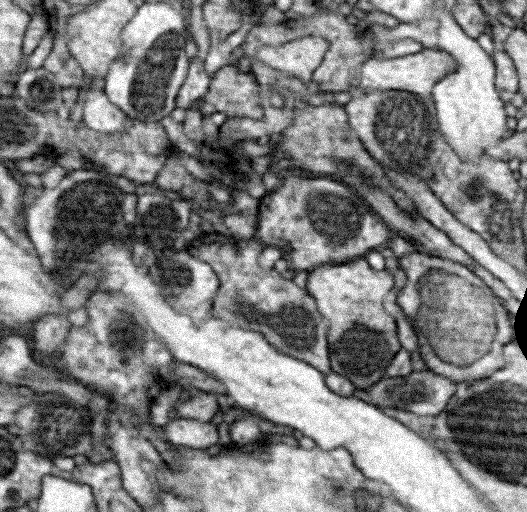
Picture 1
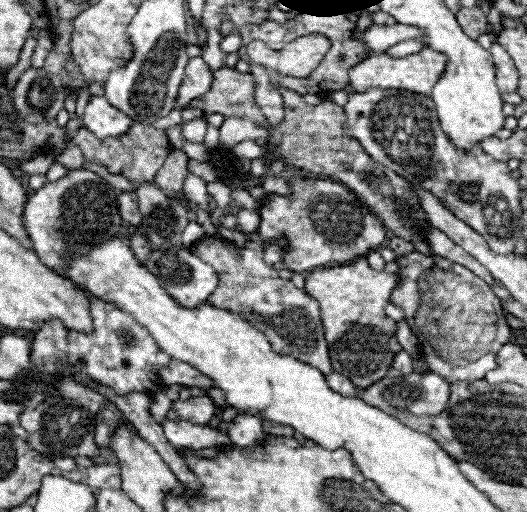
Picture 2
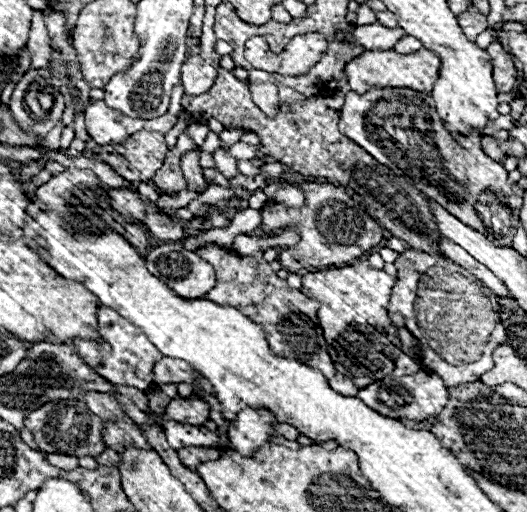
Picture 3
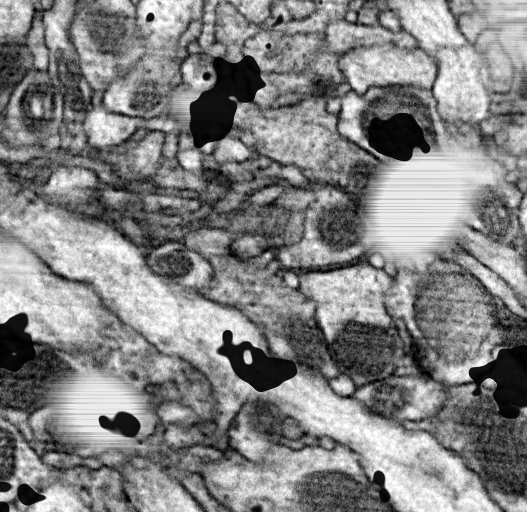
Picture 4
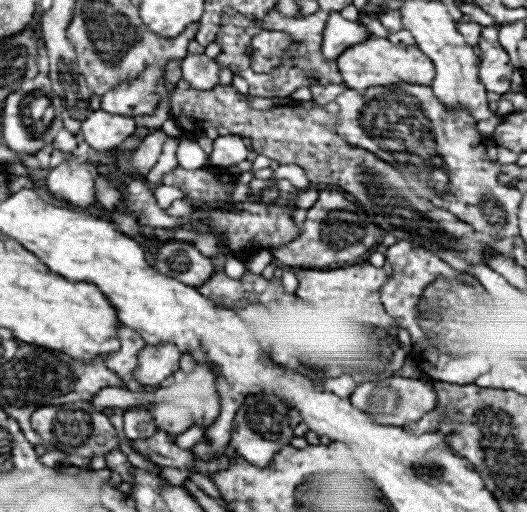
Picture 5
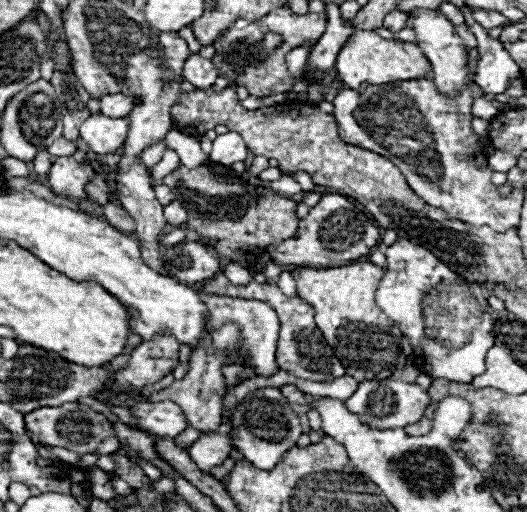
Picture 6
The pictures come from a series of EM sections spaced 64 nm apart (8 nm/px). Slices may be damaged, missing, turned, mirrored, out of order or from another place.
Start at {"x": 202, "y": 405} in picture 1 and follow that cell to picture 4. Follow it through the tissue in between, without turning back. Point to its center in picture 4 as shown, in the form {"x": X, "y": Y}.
{"x": 171, "y": 414}

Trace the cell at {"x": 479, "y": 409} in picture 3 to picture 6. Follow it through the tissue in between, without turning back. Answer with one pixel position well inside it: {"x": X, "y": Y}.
{"x": 505, "y": 441}

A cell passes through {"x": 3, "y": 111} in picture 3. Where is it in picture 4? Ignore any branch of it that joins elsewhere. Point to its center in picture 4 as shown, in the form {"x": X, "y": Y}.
{"x": 0, "y": 126}

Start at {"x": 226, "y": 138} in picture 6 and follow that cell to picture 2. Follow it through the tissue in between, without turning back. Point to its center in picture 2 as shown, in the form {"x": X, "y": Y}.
{"x": 248, "y": 149}

